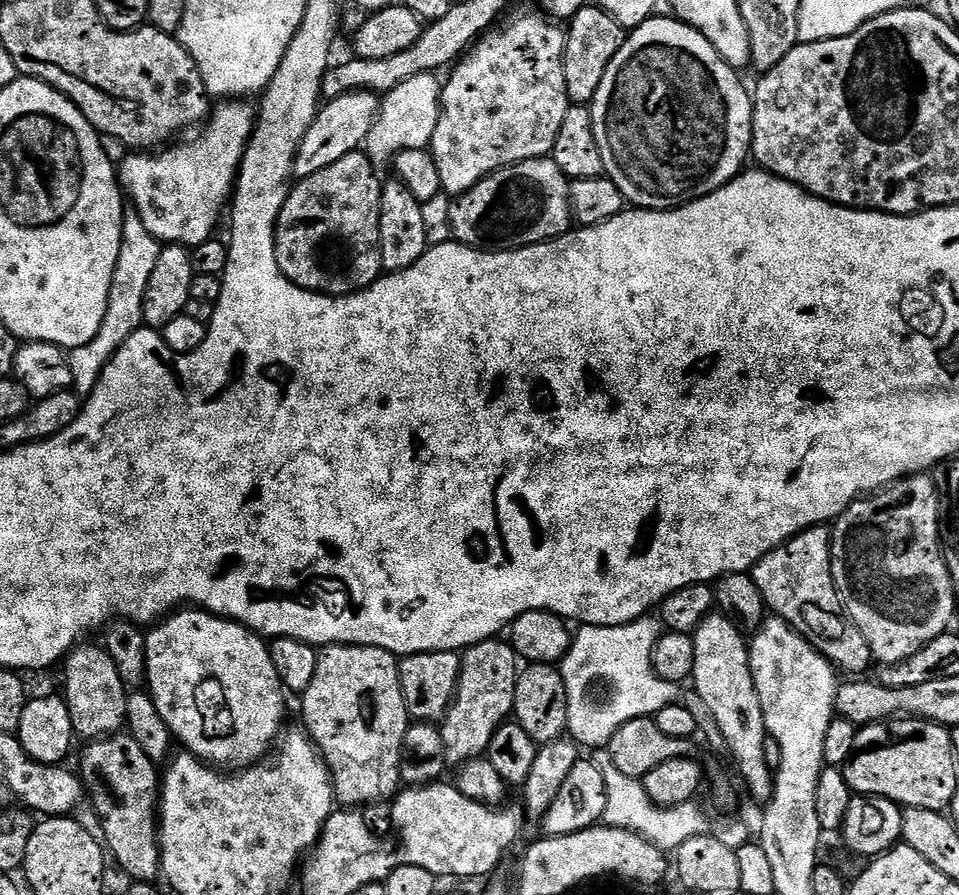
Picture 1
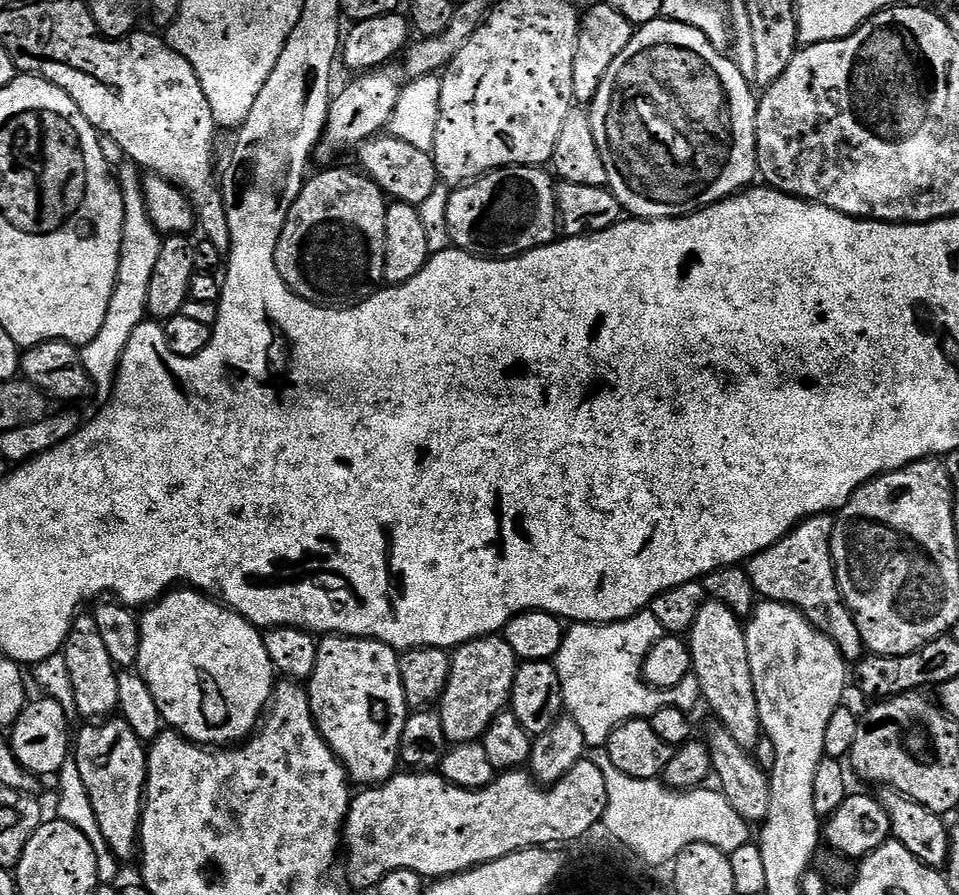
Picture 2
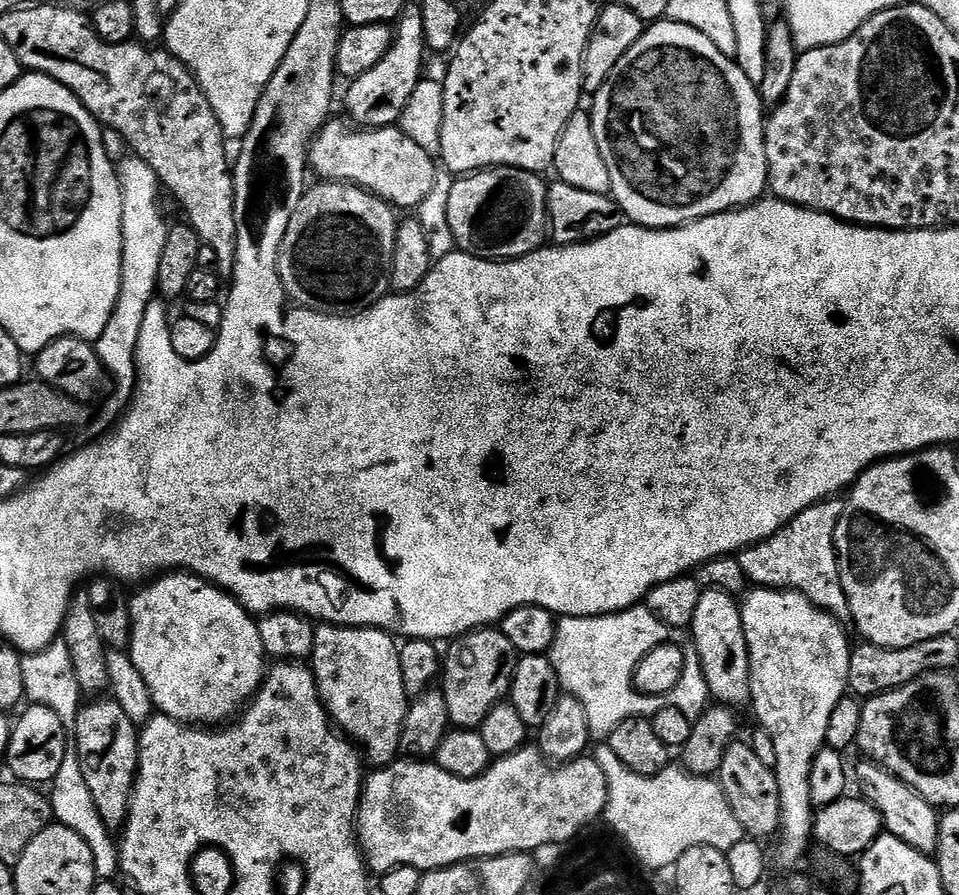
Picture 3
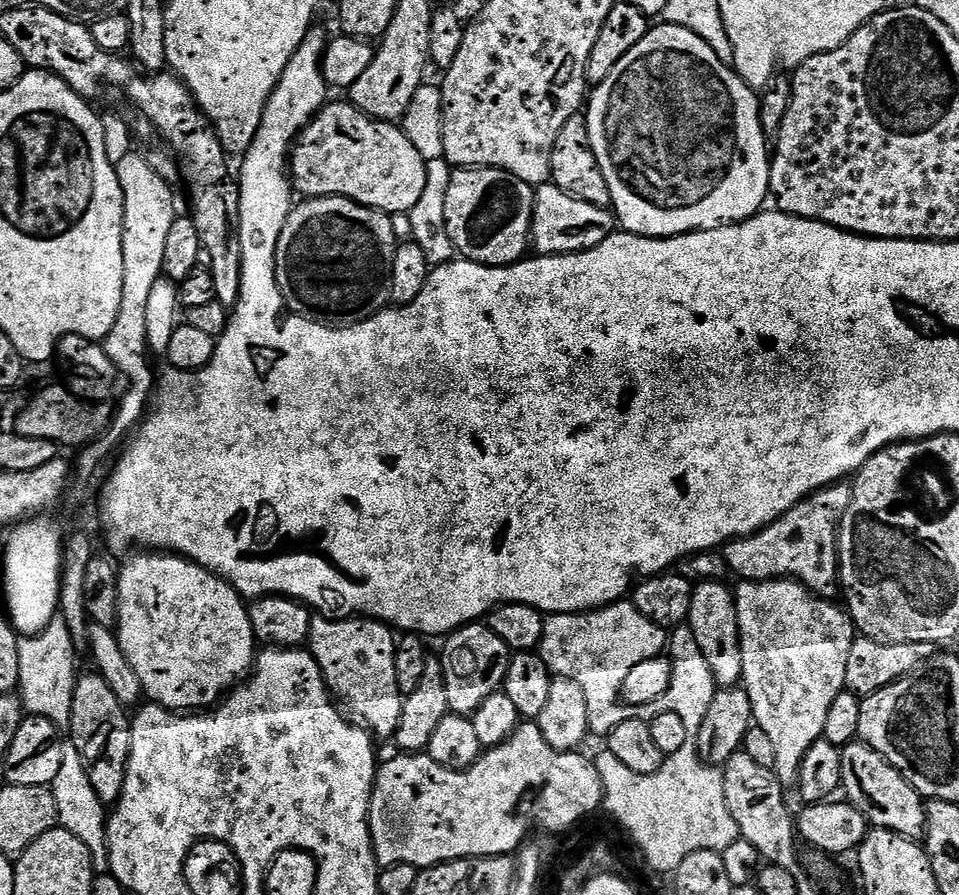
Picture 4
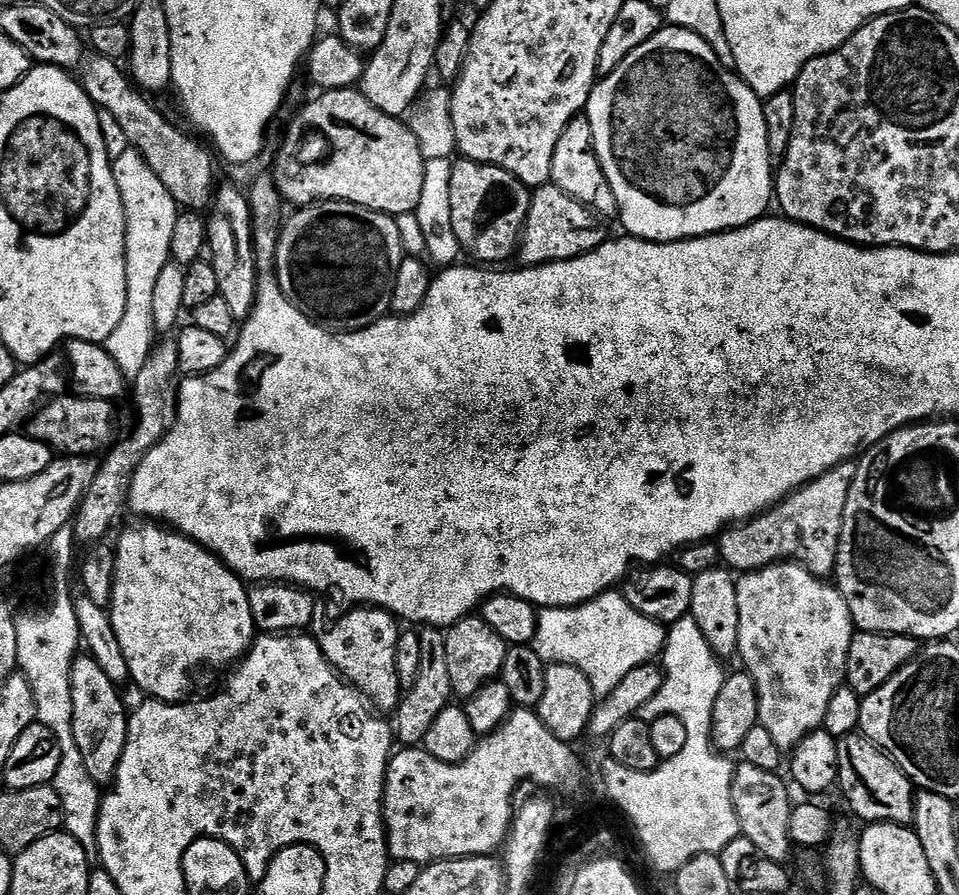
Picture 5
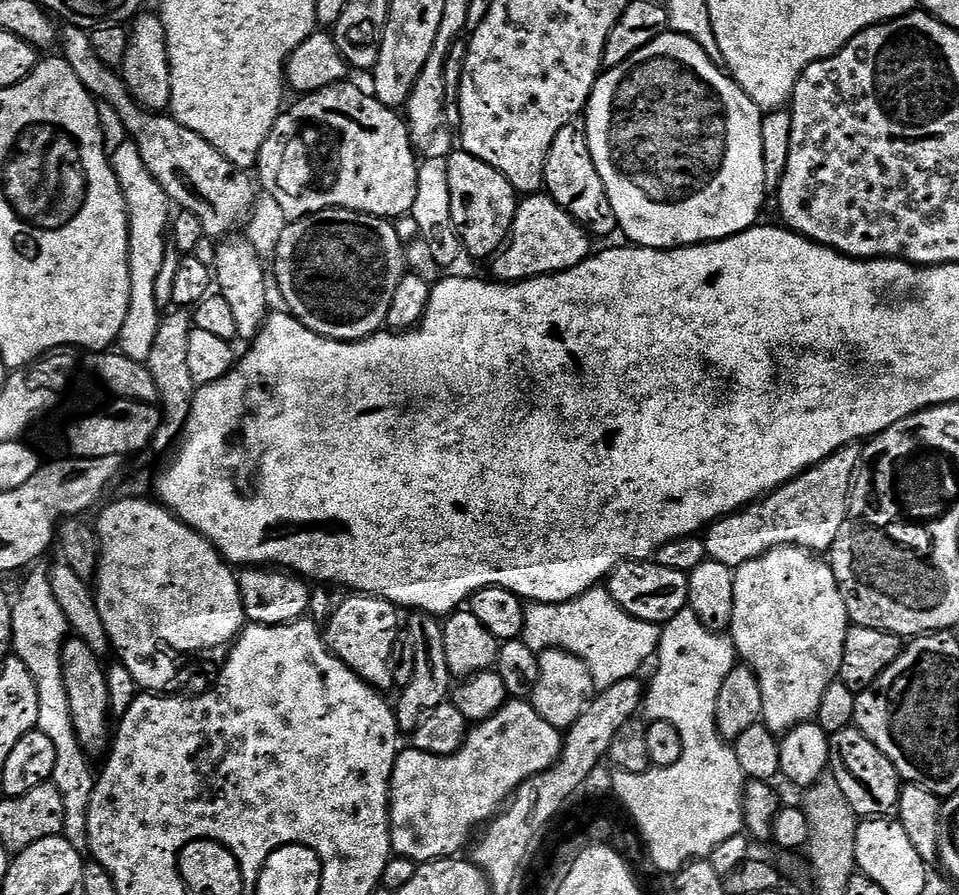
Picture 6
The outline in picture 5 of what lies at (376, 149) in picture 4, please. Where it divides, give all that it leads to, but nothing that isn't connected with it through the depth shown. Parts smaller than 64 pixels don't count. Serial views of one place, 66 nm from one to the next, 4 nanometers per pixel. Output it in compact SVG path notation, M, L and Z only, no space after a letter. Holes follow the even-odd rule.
M339 88L338 90L324 90L319 93L317 100L312 100L292 121L288 124L288 133L284 136L284 141L280 144L280 149L276 152L276 172L274 179L276 189L279 190L281 197L288 200L292 206L307 206L322 200L345 200L351 204L357 204L363 208L369 208L375 212L385 212L387 216L401 218L407 214L415 213L418 206L418 198L422 198L422 182L424 181L424 155L418 146L418 138L414 138L411 127L403 119L386 114L378 110L376 106L364 97L363 92L356 88Z

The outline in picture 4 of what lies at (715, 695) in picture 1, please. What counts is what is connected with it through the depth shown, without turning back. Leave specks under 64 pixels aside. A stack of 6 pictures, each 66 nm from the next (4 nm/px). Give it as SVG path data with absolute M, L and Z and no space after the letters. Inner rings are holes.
M700 582L692 589L690 614L686 621L698 642L698 650L710 662L720 688L734 688L743 681L742 646L740 645L740 627L736 613L736 598L731 587L724 582Z

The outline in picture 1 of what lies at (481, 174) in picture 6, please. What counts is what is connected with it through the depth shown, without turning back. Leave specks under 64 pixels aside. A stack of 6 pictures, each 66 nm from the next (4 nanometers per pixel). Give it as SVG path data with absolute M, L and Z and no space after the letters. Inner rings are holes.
M550 158L523 160L508 168L499 168L450 203L450 226L455 243L478 248L482 252L510 252L513 248L544 244L547 240L557 240L573 224L569 178Z

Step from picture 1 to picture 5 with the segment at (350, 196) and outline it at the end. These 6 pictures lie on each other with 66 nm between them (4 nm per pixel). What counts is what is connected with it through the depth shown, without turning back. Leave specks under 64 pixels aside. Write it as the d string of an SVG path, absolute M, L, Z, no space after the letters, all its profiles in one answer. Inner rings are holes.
M322 200L314 204L301 207L288 221L283 221L278 232L276 241L276 263L274 271L276 283L279 284L284 297L302 313L307 320L313 321L321 326L338 332L357 332L363 328L368 328L374 322L384 319L389 315L392 306L392 295L394 294L394 278L398 278L398 266L406 258L404 252L404 240L400 237L400 228L395 219L387 216L385 212L375 212L369 208L363 208L357 204L351 204L345 200Z

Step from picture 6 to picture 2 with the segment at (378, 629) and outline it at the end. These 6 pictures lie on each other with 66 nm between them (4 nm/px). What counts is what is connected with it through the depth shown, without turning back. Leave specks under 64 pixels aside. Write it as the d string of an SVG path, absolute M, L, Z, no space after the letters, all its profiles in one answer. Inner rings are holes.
M328 634L318 643L318 666L314 666L314 674L306 681L308 690L308 701L310 702L310 710L314 722L318 726L318 730L322 734L322 738L332 748L332 753L340 759L344 769L347 770L351 783L356 786L375 786L383 784L385 780L391 776L397 775L398 765L400 764L400 739L402 738L402 730L406 726L410 709L406 702L406 694L402 686L402 674L400 673L400 658L397 649L384 644L380 640L369 640L367 636L337 636Z

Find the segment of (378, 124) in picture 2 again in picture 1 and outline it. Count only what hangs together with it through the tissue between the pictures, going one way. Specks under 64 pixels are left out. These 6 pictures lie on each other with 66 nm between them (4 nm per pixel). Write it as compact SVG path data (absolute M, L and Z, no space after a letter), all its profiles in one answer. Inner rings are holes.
M351 92L327 101L317 111L316 121L306 130L298 146L292 163L293 177L297 181L310 178L310 174L318 174L318 170L326 170L326 166L334 166L338 158L346 158L346 154L357 151L367 141L379 115L380 100L370 92Z

